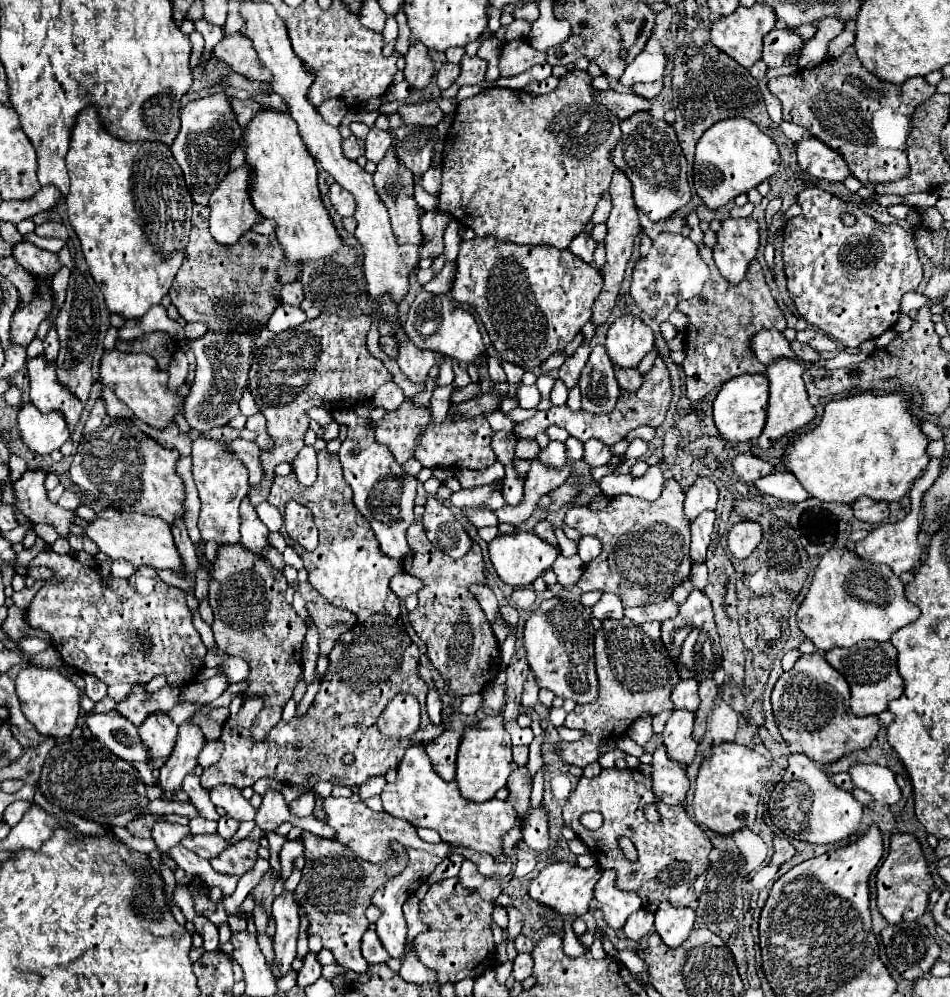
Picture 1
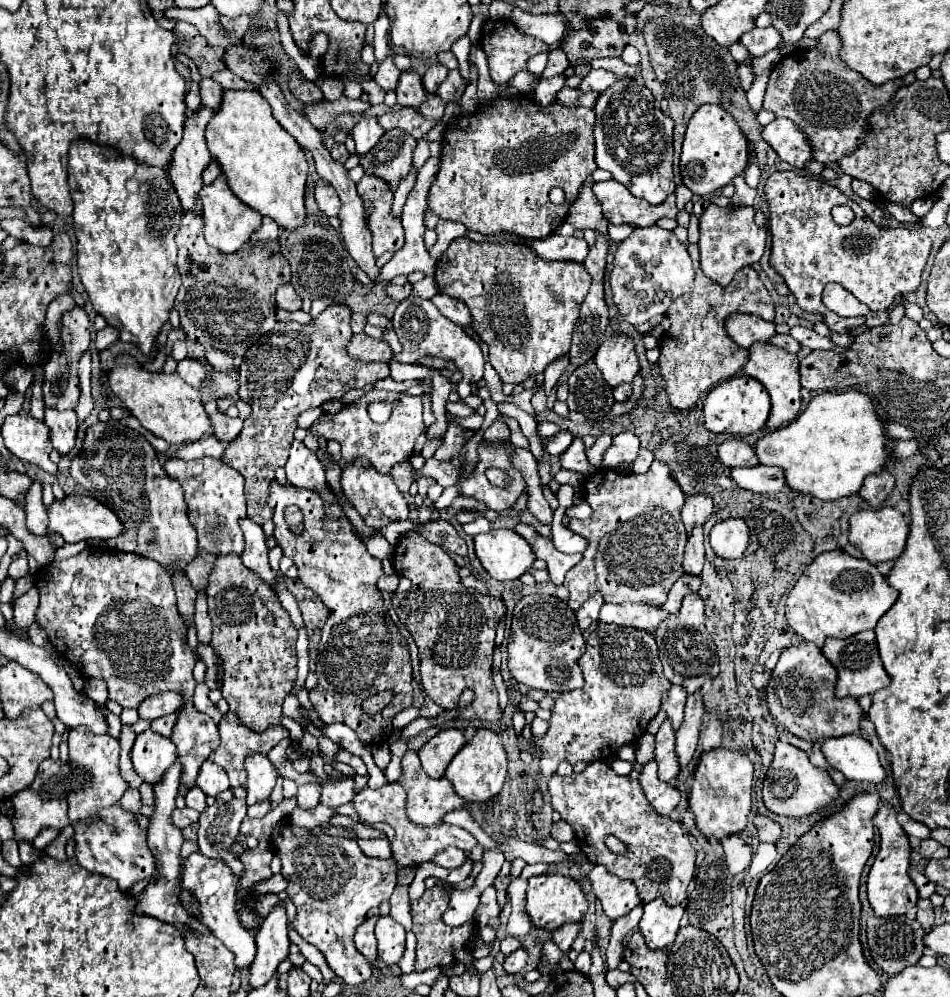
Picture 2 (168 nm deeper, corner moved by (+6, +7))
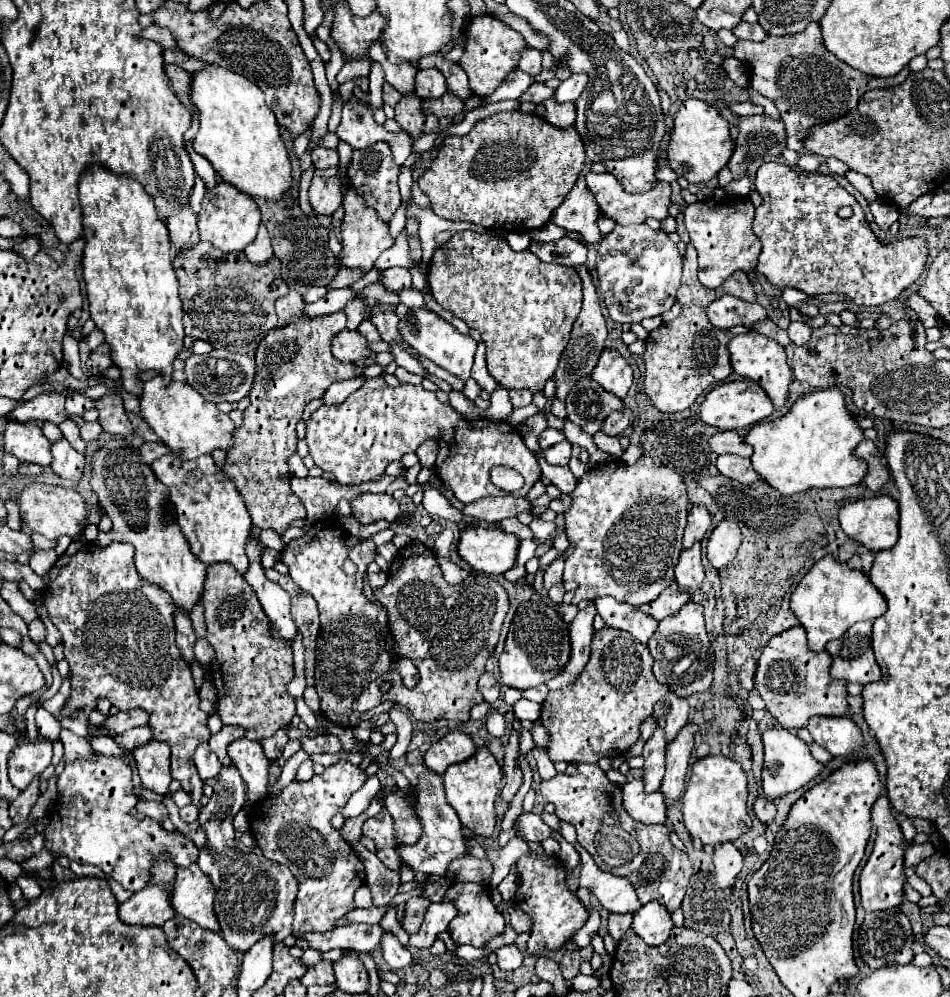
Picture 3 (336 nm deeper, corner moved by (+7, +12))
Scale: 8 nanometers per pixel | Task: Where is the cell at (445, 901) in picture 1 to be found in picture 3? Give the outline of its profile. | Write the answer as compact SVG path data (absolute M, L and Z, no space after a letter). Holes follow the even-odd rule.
M412 897L406 903L406 911L404 911L404 929L412 935L416 933L416 929L420 929L420 923L424 921L424 913L428 909L432 901L428 897Z

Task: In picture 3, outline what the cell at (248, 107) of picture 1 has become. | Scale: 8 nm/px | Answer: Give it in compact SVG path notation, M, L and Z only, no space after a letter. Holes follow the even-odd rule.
M166 65L166 73L168 73L168 77L170 77L172 89L174 89L178 95L190 93L190 87L192 87L192 73L190 73L190 71L180 69L178 65Z

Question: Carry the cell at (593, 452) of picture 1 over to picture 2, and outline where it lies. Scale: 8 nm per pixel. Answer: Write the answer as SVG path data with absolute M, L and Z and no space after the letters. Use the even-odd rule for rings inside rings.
M581 438L573 440L573 444L559 456L559 462L561 462L561 468L581 472L583 476L589 476L595 472L595 468L589 466L589 462L585 458L585 446L583 446Z

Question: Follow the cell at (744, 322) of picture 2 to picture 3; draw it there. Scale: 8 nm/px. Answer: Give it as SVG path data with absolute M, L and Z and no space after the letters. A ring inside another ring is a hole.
M724 295L708 307L708 319L716 329L732 329L744 325L752 329L754 323L768 319L768 311L760 303L746 303L738 297Z

